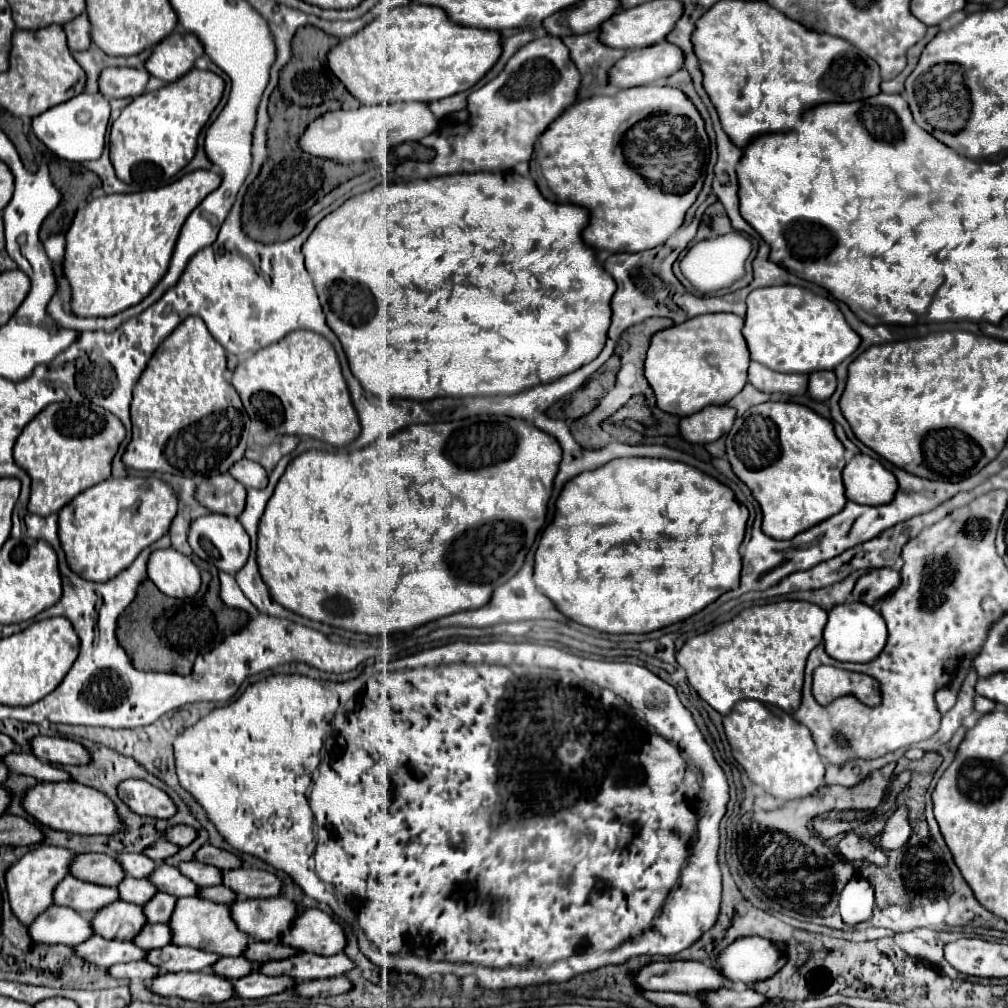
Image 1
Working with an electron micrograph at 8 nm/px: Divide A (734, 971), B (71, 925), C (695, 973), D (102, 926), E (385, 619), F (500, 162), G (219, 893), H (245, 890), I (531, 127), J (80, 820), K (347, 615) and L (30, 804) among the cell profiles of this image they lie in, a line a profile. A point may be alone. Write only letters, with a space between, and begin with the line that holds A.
A
B
C
D
E K
F I
G
H
J L

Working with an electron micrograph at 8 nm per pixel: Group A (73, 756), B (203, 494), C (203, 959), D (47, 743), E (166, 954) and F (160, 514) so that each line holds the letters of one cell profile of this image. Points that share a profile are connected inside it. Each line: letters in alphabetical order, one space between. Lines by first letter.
A D
B
C E
F

